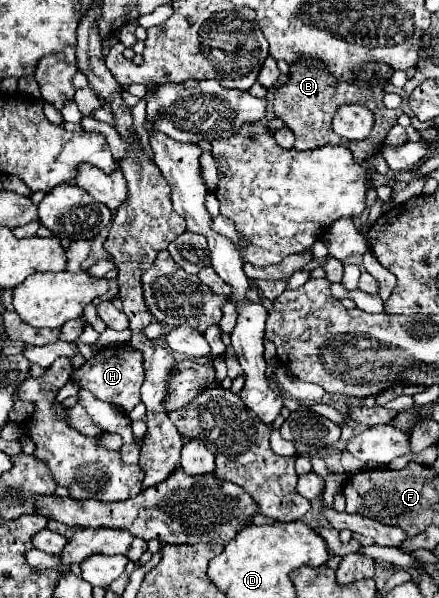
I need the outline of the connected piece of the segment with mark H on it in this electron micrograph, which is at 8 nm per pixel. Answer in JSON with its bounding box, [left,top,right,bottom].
[72,345,144,413]

